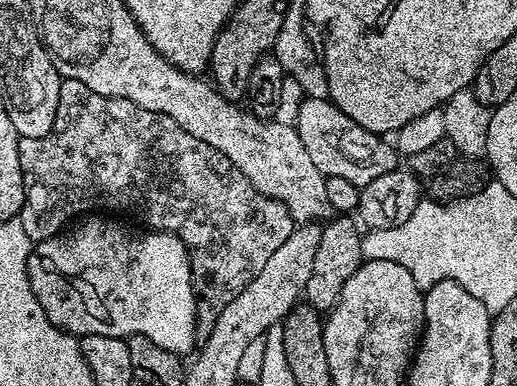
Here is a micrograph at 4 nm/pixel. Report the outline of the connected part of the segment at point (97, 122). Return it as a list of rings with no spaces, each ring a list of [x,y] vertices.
[[[62,79],[52,128],[42,138],[19,138],[18,147],[20,172],[24,180],[20,221],[31,243],[37,244],[51,238],[71,220],[89,215],[93,206],[99,206],[102,212],[119,210],[122,214],[131,214],[147,222],[150,230],[175,234],[190,254],[198,340],[210,335],[212,324],[216,324],[216,316],[220,316],[220,312],[224,312],[224,308],[228,308],[228,304],[232,304],[232,300],[236,300],[236,296],[248,288],[250,281],[260,276],[272,252],[276,252],[276,248],[280,248],[280,244],[292,236],[296,225],[294,217],[288,208],[284,208],[284,204],[280,204],[280,200],[272,200],[264,196],[264,192],[256,192],[248,176],[244,176],[244,172],[240,172],[240,168],[236,168],[236,164],[232,164],[224,152],[184,132],[184,128],[180,128],[172,116],[148,112],[148,108],[132,104],[132,100],[100,96],[100,92],[92,92],[92,88],[80,84],[80,80]]]

